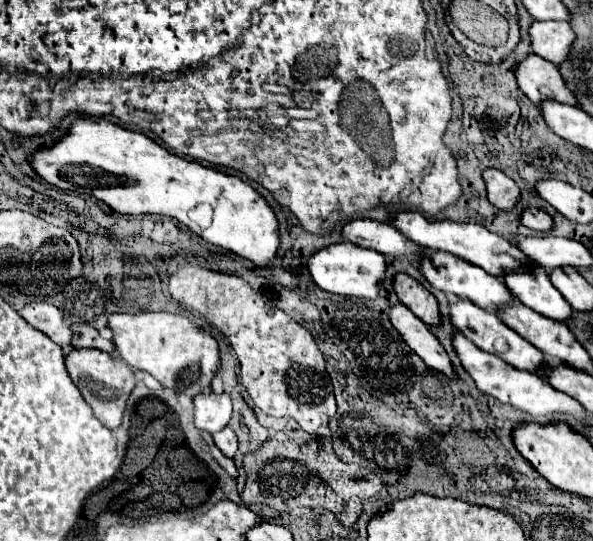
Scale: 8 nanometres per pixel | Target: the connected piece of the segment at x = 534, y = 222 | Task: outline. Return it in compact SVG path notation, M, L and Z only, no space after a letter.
M527 209L523 211L521 215L521 223L529 229L535 229L535 231L551 231L553 229L553 217L541 209Z

